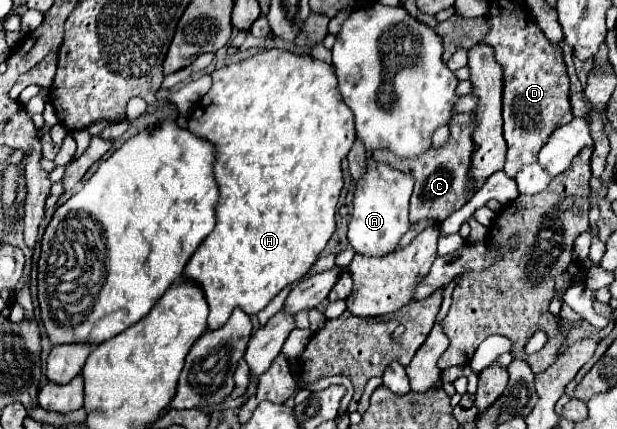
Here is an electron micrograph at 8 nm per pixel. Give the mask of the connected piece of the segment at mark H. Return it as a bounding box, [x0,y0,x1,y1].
[184,49,356,329]

